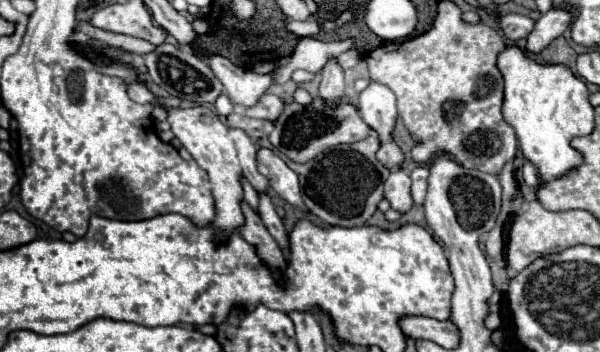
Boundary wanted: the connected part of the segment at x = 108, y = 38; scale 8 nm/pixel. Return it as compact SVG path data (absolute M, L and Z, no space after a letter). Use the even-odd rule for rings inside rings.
M86 21L80 23L78 31L94 37L96 41L104 43L104 45L112 45L112 47L120 47L124 51L130 51L130 53L136 53L136 55L144 55L144 53L150 53L154 49L152 43L144 41L144 39L138 39L138 37L128 37L128 35L118 35L118 33L104 33L102 29L92 29L92 25L88 25Z

